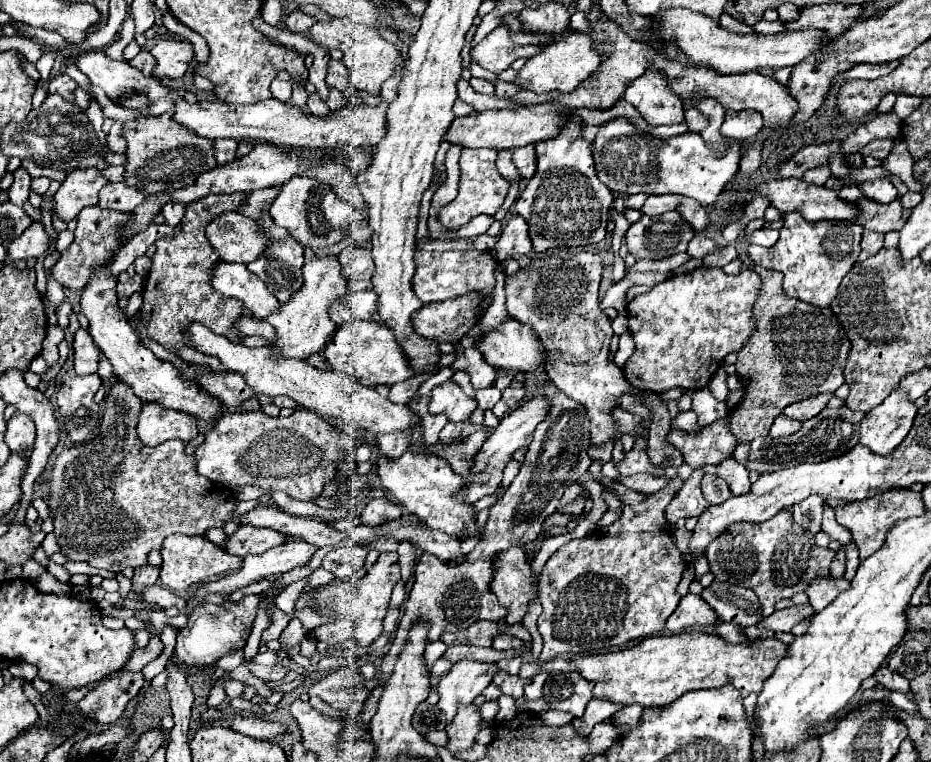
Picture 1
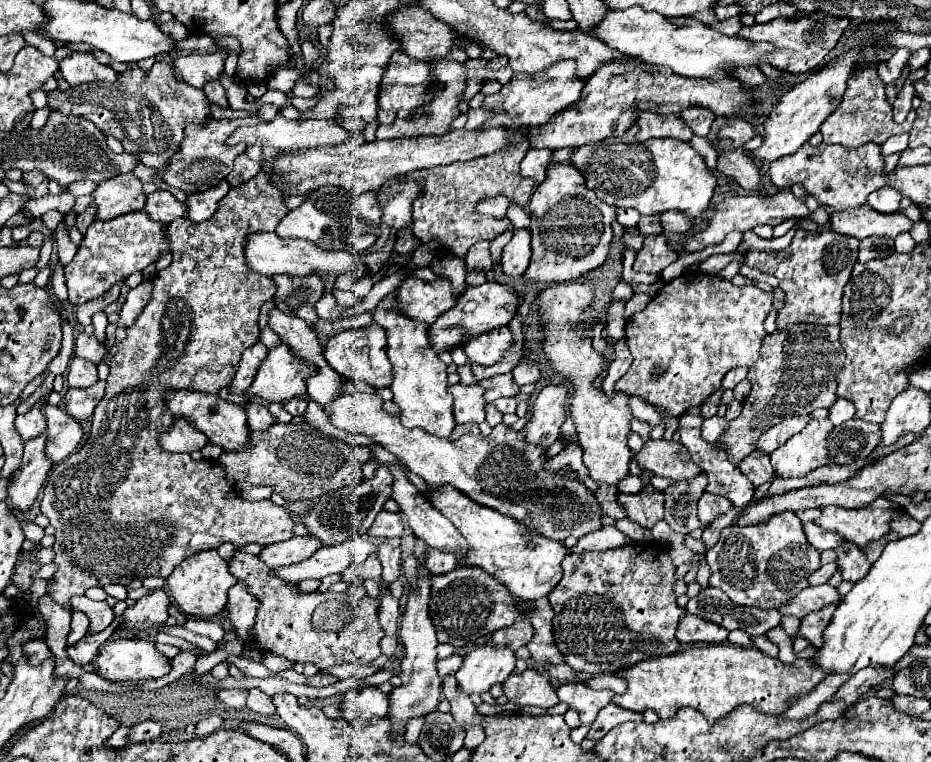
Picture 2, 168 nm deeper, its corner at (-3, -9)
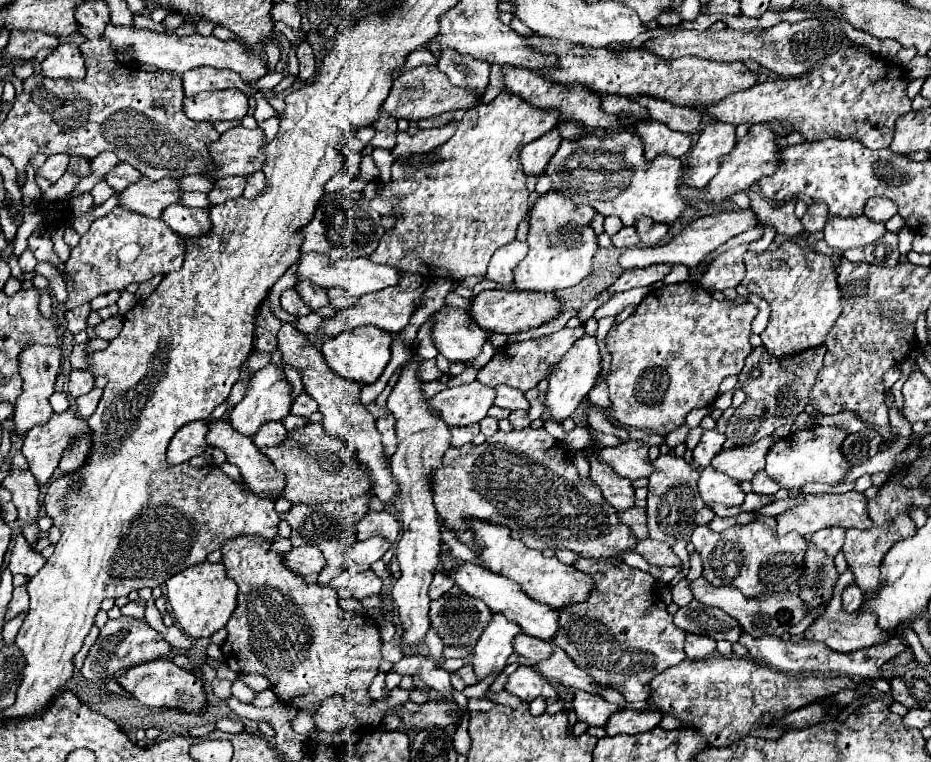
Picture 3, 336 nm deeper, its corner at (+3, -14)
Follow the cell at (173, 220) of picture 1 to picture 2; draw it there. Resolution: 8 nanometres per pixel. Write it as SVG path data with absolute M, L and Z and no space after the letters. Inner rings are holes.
M221 180L217 186L205 190L205 192L195 192L195 194L189 194L187 200L183 202L185 204L185 220L193 222L193 224L199 224L199 222L205 222L207 218L213 216L215 208L217 208L217 202L227 194L229 190L229 184L227 180Z

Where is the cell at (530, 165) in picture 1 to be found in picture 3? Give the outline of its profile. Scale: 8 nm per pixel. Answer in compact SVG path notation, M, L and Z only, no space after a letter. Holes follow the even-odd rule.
M553 129L547 135L527 143L521 151L521 163L523 163L525 175L539 177L543 173L543 167L547 167L547 159L551 159L551 155L557 151L561 141L563 141L561 133Z

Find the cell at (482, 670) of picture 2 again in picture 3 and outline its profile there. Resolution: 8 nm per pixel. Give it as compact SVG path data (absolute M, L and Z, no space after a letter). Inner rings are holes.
M493 613L469 659L479 679L485 679L489 673L501 673L505 669L507 657L515 651L513 639L517 633L521 633L517 623L509 621L501 613Z

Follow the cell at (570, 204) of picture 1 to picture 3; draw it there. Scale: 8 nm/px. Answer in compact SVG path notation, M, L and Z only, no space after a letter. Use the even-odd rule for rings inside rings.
M553 191L541 195L531 211L529 219L529 253L513 269L517 291L559 291L583 281L593 267L593 255L597 251L597 237L589 227L595 209L575 205L563 195L553 195Z

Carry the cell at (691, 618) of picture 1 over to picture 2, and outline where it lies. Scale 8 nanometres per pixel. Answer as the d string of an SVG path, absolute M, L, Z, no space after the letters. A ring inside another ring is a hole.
M685 612L677 626L677 640L681 644L691 644L691 642L707 642L707 644L723 644L727 642L727 630L701 618L695 614Z

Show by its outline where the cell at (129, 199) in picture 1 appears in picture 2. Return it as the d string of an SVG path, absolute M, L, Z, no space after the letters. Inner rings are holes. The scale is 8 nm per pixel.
M157 190L157 192L149 194L143 210L145 210L145 214L149 214L151 220L157 220L163 224L169 224L175 218L181 218L185 214L183 202L177 202L175 196L165 190Z

